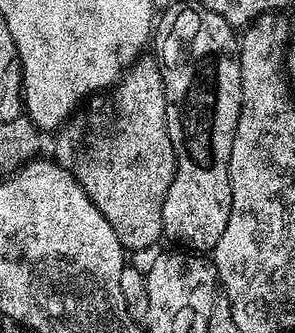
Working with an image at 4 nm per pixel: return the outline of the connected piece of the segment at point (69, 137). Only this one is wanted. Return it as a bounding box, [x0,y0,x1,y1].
[55,55,177,250]

